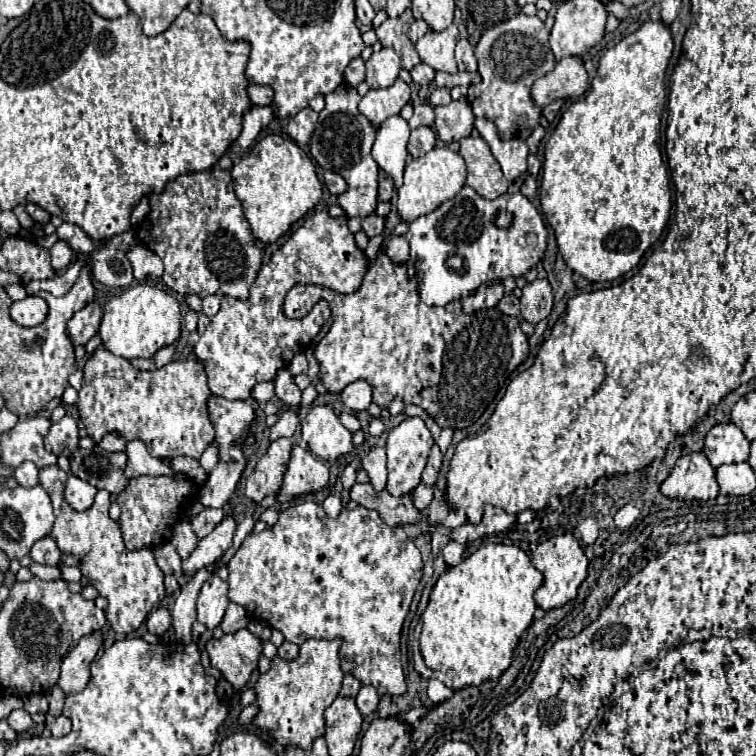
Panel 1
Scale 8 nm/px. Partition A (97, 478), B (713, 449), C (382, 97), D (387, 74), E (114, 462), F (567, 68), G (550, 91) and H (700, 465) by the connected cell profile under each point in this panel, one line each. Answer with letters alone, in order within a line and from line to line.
A E
B
C
D
F G
H

